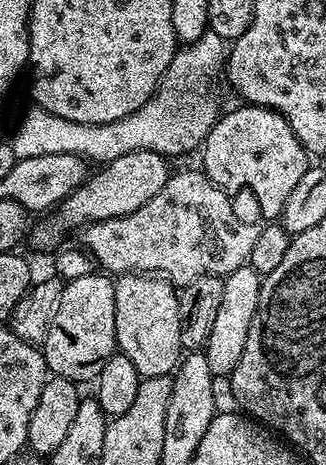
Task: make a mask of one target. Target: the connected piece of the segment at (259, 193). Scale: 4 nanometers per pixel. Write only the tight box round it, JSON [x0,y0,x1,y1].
[201,105,309,220]

